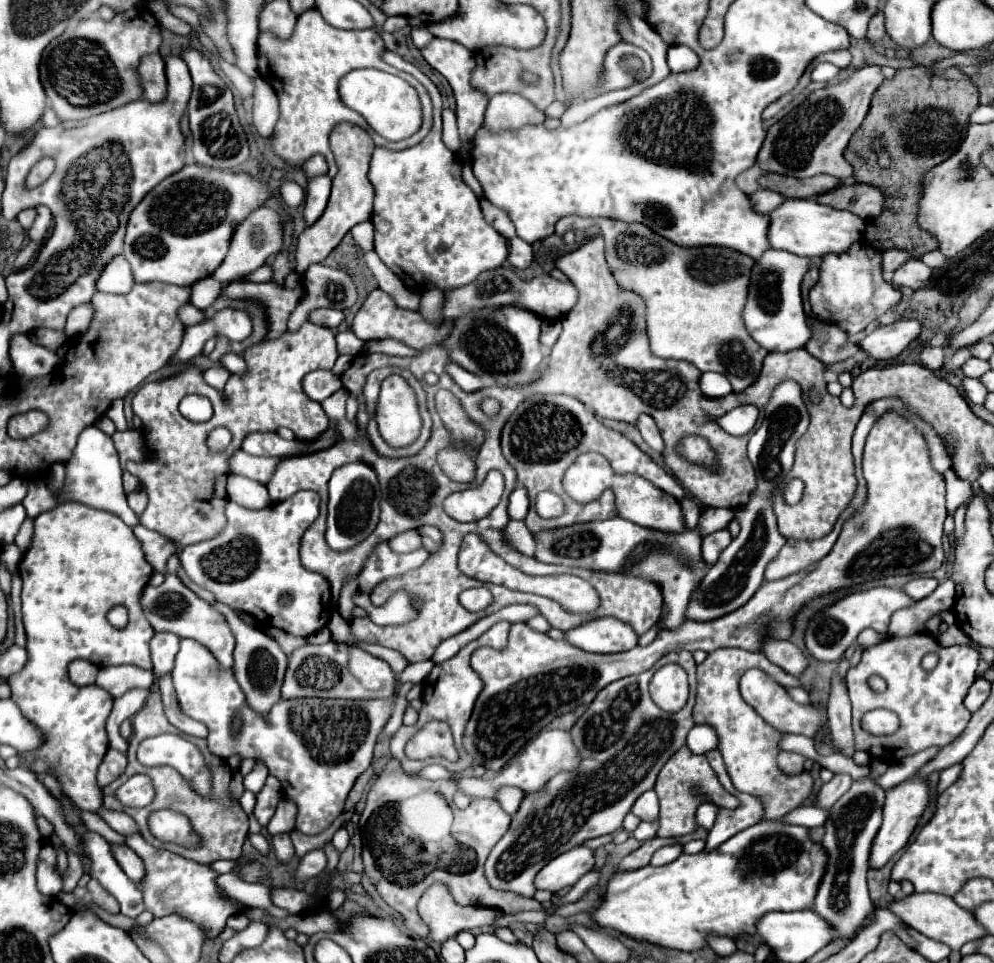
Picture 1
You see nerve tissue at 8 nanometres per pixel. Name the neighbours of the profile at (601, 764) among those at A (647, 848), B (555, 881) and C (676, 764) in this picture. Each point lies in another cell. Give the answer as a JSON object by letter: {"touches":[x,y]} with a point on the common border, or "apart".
{"A":"apart","B":{"touches":[551,860]},"C":{"touches":[664,764]}}

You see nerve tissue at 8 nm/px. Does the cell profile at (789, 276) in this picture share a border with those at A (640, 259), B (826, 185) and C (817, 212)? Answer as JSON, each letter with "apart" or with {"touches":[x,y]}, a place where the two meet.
{"A":{"touches":[743,312]},"B":"apart","C":{"touches":[794,253]}}

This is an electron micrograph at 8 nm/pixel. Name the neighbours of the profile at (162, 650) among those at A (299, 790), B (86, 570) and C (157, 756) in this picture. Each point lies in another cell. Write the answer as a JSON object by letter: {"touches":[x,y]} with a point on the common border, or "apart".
{"A":{"touches":[175,655]},"B":{"touches":[150,651]},"C":"apart"}

